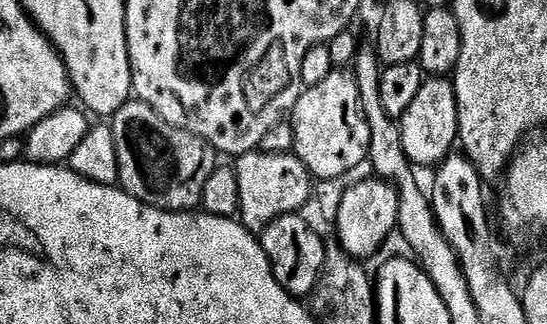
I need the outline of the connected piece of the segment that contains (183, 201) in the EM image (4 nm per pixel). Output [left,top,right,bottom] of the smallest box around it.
[109,98,217,212]

